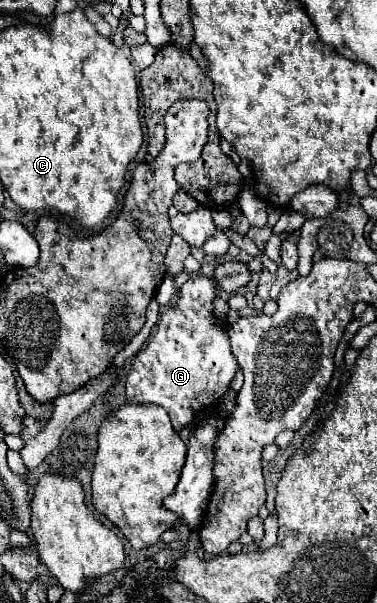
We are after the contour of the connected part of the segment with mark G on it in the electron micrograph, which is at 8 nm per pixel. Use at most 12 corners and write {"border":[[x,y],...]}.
{"border":[[198,276],[134,356],[128,400],[178,432],[238,370]]}

